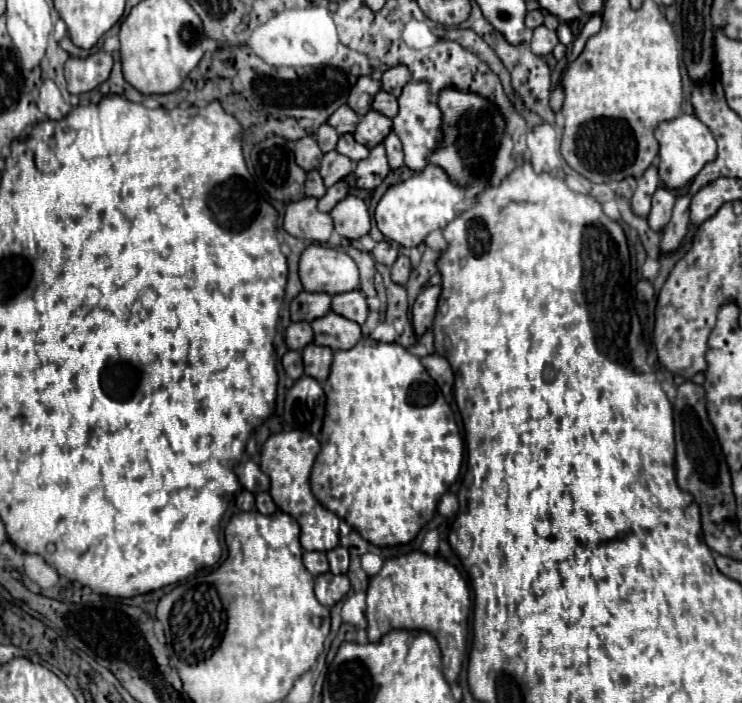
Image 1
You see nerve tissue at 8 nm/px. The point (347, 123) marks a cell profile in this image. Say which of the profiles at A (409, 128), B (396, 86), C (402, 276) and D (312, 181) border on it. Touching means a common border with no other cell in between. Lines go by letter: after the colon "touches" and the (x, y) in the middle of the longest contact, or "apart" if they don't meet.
A: apart
B: apart
C: apart
D: apart

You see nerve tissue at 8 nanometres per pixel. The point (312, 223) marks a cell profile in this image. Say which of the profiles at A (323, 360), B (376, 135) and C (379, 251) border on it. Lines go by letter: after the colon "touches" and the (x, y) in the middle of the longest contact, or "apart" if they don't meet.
A: apart
B: apart
C: apart

